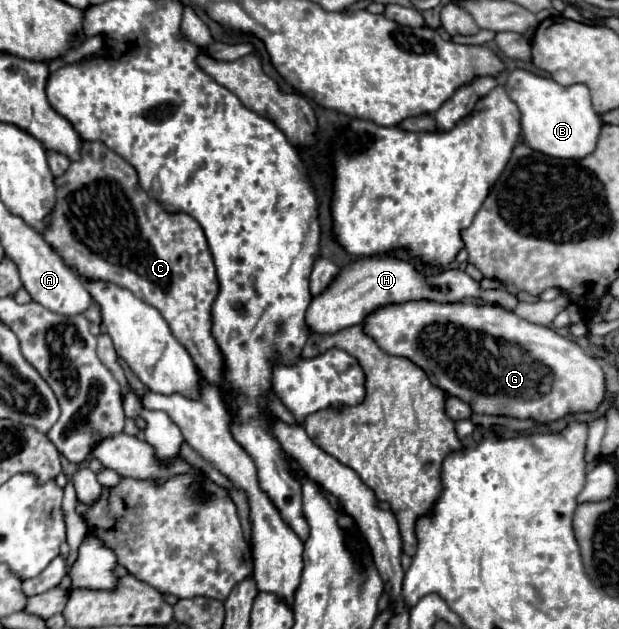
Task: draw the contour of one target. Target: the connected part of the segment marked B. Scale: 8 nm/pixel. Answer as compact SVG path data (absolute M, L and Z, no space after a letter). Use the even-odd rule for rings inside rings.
M516 68L506 80L508 96L518 104L522 114L522 138L532 150L554 158L584 158L594 152L602 128L600 116L594 112L590 92L584 84L560 86L552 78Z

